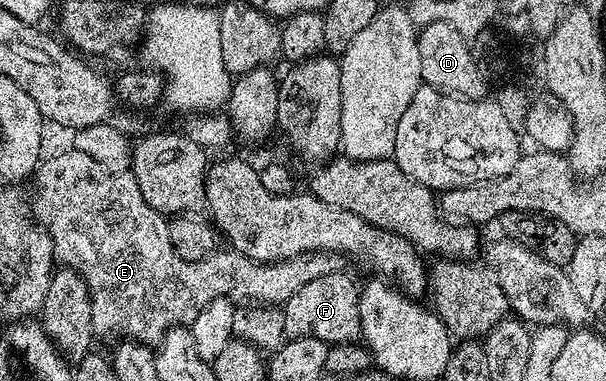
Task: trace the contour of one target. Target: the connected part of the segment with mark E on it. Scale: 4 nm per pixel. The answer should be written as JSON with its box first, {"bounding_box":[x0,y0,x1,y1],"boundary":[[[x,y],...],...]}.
{"bounding_box":[31,148,331,344],"boundary":[[[72,148],[48,158],[49,155],[35,171],[37,187],[33,194],[31,190],[33,217],[49,233],[54,259],[62,267],[81,275],[87,284],[94,335],[157,344],[174,326],[193,323],[200,310],[216,298],[258,298],[261,304],[283,304],[295,296],[299,288],[311,284],[311,280],[331,273],[331,256],[325,250],[300,254],[282,262],[257,262],[253,266],[205,266],[201,262],[185,262],[171,244],[166,215],[143,200],[143,192],[139,192],[139,184],[129,170],[111,172],[103,168],[99,160],[91,160],[91,156]]]}

